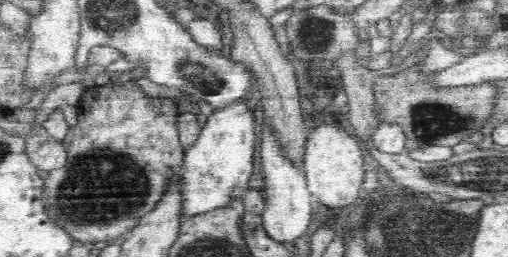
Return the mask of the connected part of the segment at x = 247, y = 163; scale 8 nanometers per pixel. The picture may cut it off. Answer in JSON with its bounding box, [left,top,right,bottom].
[178,100,256,219]

